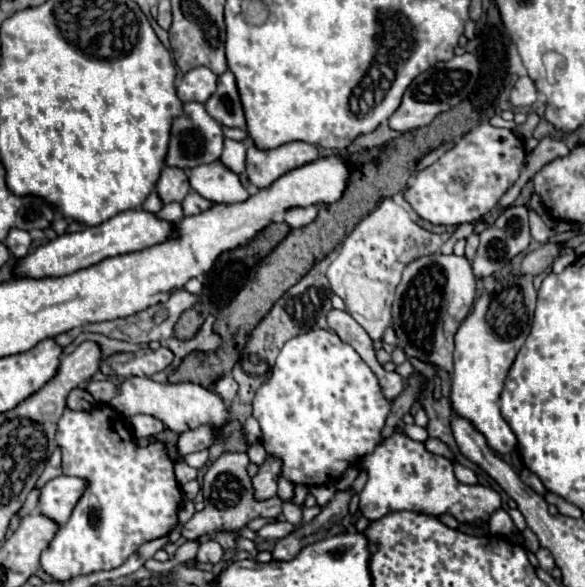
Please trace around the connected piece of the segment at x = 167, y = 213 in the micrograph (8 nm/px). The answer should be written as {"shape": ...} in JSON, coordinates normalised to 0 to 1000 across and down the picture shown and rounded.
{"shape":[[[297,344],[297,348],[284,348],[274,361],[270,361],[274,371],[280,375],[291,375],[291,378],[301,378],[301,375],[311,375],[315,371],[315,361],[311,361],[311,348],[308,344]]]}

